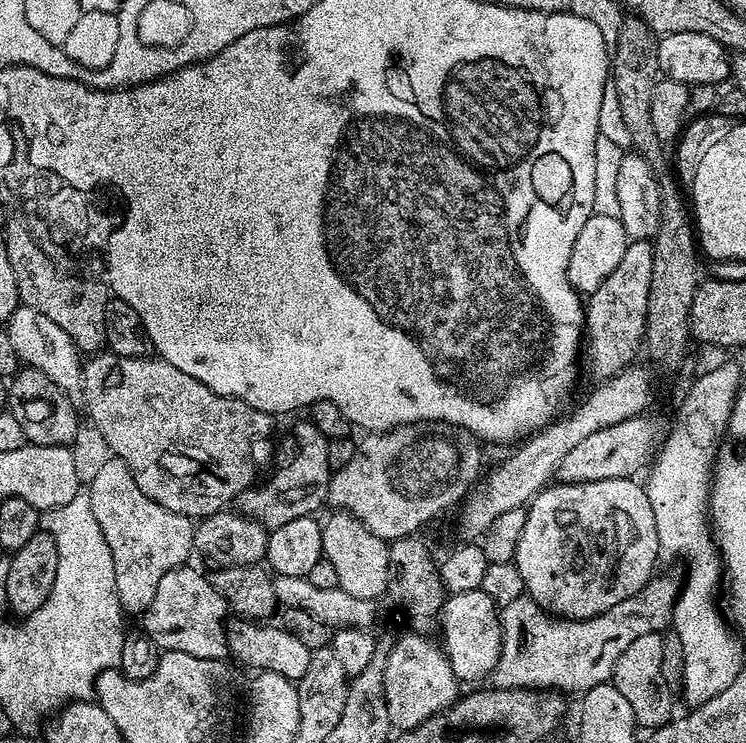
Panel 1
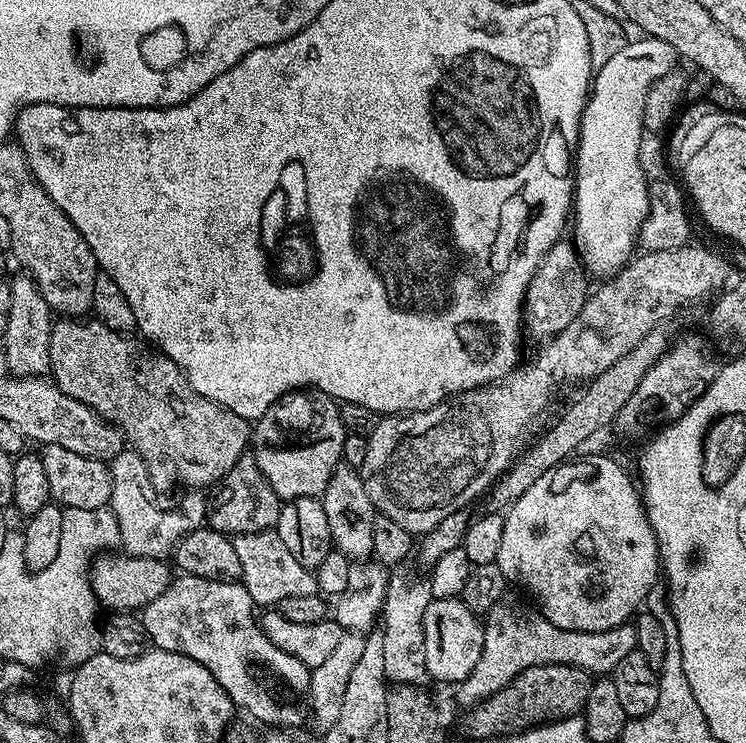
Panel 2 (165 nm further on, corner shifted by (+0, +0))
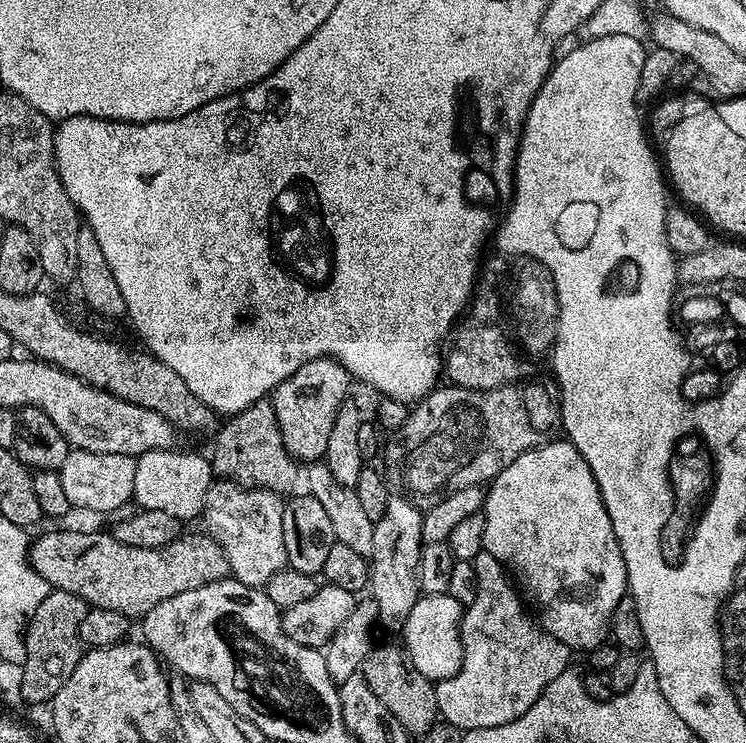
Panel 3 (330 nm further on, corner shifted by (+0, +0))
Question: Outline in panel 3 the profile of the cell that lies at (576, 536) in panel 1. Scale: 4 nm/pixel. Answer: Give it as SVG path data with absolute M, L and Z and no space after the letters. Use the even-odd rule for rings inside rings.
M553 438L546 444L538 448L531 448L528 452L523 452L510 466L506 466L497 474L495 478L487 485L486 495L484 497L484 521L486 530L484 531L484 551L494 554L498 562L504 565L505 569L516 571L515 579L522 585L526 591L532 595L532 600L536 603L536 608L540 611L538 623L540 627L547 630L551 636L558 638L568 648L575 650L577 653L587 654L598 645L605 643L609 639L610 629L612 627L612 615L618 602L628 592L628 574L626 572L626 562L622 558L622 550L618 546L618 538L614 536L614 526L610 522L610 514L602 500L600 487L582 454L572 445L571 440L567 438Z

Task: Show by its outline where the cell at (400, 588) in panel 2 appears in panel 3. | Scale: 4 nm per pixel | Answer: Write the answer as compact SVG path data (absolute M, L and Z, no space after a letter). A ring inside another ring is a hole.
M389 495L388 505L382 518L375 521L374 550L370 557L370 596L375 600L383 627L403 629L414 602L418 599L416 567L420 561L420 550L425 542L422 538L424 517L407 495Z

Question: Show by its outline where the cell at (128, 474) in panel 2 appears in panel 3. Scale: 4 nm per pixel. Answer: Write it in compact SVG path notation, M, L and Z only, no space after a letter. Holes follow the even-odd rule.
M175 447L150 450L136 457L132 500L146 510L166 510L166 514L181 518L199 517L208 488L214 483L212 461L207 455L178 451Z

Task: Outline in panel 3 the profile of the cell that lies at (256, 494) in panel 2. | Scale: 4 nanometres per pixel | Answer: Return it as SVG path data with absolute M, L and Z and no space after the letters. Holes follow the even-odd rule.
M271 399L254 402L246 406L246 410L227 417L219 425L215 436L216 445L212 448L210 459L212 471L217 477L231 478L245 488L265 488L281 494L297 491L301 465L288 453L282 442Z

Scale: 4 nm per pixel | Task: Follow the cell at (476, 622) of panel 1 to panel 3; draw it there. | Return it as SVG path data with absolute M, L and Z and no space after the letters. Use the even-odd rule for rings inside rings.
M447 592L433 596L421 595L414 602L414 610L406 618L402 629L402 647L408 653L410 662L418 666L419 672L433 682L448 680L462 666L462 634L460 619L464 617L464 608Z

